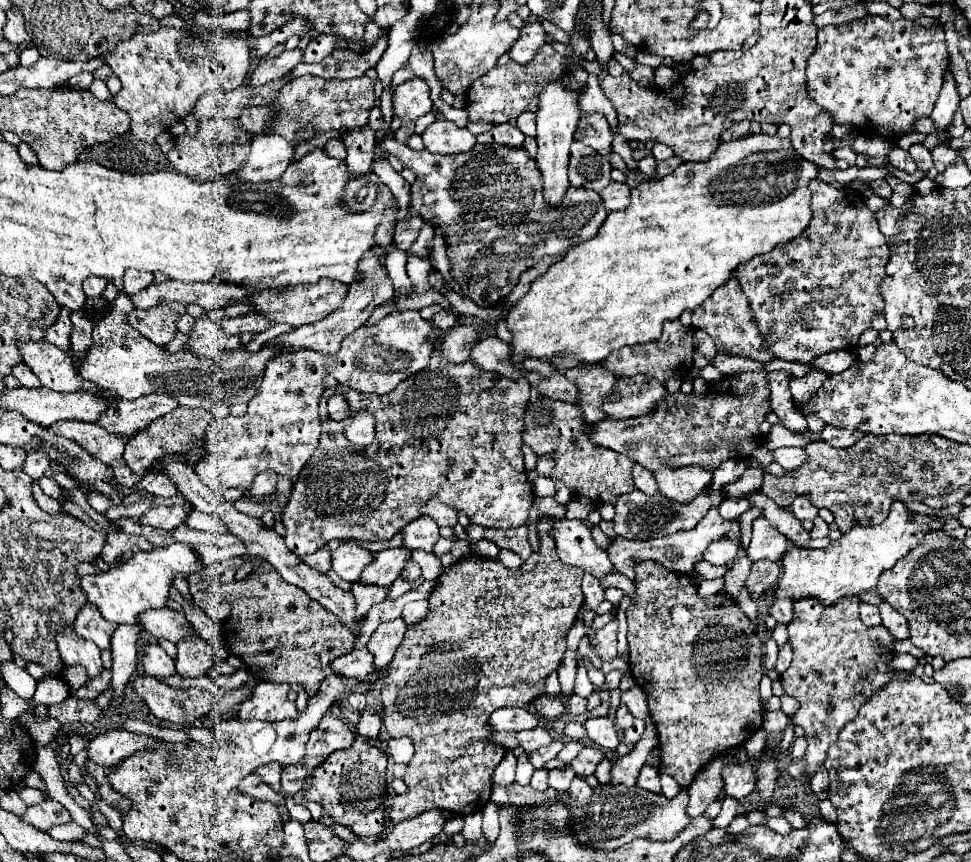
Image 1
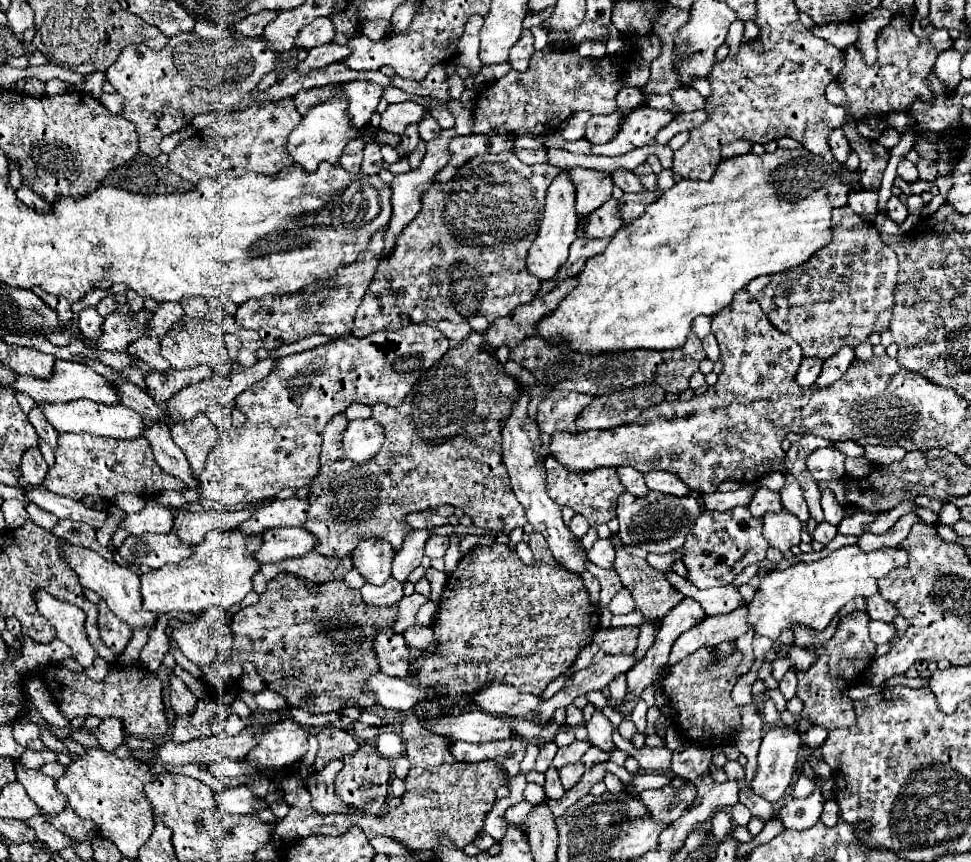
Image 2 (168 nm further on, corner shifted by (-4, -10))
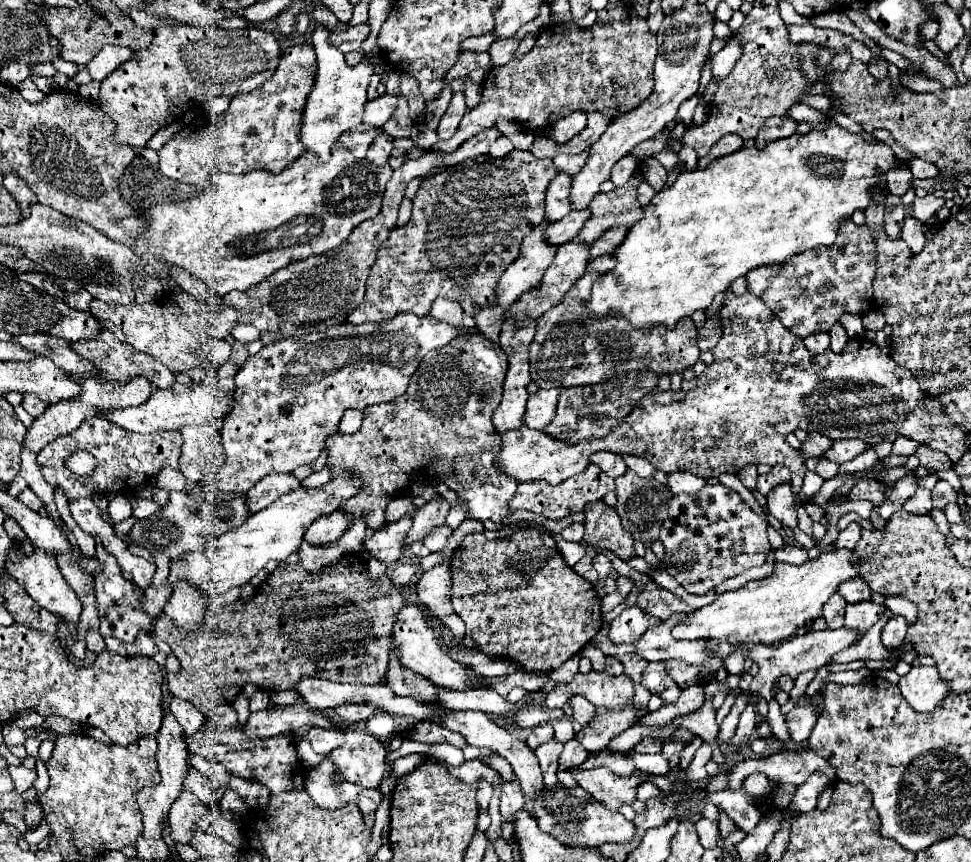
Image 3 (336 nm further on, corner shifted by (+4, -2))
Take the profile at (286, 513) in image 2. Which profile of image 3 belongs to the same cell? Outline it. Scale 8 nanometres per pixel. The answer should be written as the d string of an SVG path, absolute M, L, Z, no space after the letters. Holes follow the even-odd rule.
M322 467L320 471L316 471L308 479L304 479L302 487L324 487L330 481L330 475L332 475L332 471L328 467Z

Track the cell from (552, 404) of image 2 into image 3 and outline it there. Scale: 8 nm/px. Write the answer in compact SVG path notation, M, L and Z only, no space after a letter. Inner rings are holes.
M540 389L538 393L530 395L524 413L524 425L530 429L544 429L556 411L556 401L558 389Z

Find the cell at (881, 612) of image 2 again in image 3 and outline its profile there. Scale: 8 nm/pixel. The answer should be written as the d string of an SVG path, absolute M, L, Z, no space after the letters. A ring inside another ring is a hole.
M860 577L856 579L850 579L848 583L842 583L840 585L840 591L838 591L846 603L860 603L860 601L870 601L870 587L866 581L862 581Z

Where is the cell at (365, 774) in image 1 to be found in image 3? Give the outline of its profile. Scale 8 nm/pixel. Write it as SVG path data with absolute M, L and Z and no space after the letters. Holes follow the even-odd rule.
M346 731L346 743L330 753L346 781L364 787L378 787L386 773L386 747L366 731Z

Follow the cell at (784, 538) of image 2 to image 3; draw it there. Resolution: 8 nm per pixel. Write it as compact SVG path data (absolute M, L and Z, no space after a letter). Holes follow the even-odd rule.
M782 483L780 487L772 489L768 495L768 509L770 513L780 519L780 523L788 529L794 529L798 525L798 515L796 515L796 503L806 503L804 493L794 493L790 483Z

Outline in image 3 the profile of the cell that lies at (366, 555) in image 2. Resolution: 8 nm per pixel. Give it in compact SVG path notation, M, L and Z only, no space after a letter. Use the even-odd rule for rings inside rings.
M408 515L396 523L388 523L388 527L376 531L366 541L366 551L386 565L398 561L404 547L404 535L408 535L410 527L412 527L412 517Z

